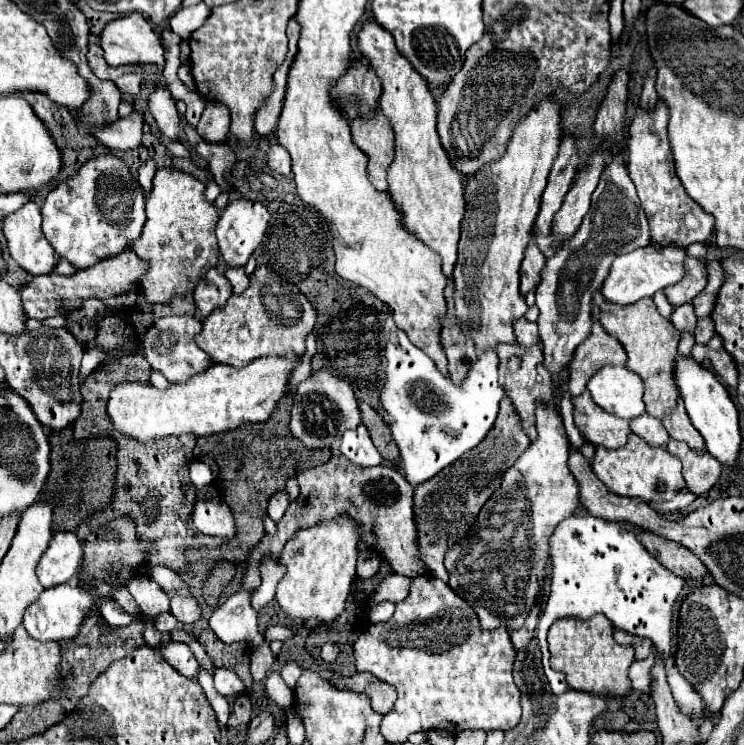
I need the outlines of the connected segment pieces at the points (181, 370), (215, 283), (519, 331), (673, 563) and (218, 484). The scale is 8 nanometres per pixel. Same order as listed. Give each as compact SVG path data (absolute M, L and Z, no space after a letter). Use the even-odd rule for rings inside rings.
M171 315L157 319L144 333L142 351L152 369L160 371L170 383L188 381L188 377L202 373L204 369L212 367L214 361L194 343L194 337L202 329L202 321L190 315Z
M210 269L206 279L194 289L194 303L200 319L224 307L230 295L232 295L232 285L228 285L228 279L220 275L216 269Z
M524 317L520 321L514 321L514 333L516 333L516 341L524 347L540 343L540 335L538 335L538 325L526 321Z
M642 531L642 543L644 547L672 573L676 573L682 579L698 581L708 575L706 565L686 547L680 543L672 543L670 539L664 539L660 535L654 535L650 531Z
M286 395L268 423L250 425L250 429L242 427L220 435L200 437L194 447L194 459L210 465L210 469L214 471L214 487L232 509L236 519L238 535L230 543L222 545L222 557L228 561L244 563L248 559L248 553L252 553L252 549L260 543L260 537L266 531L262 521L266 515L266 505L276 491L284 489L286 479L296 477L304 469L322 465L332 457L330 449L308 449L292 437L288 429L290 411L292 399L290 395ZM238 461L244 465L238 467Z

